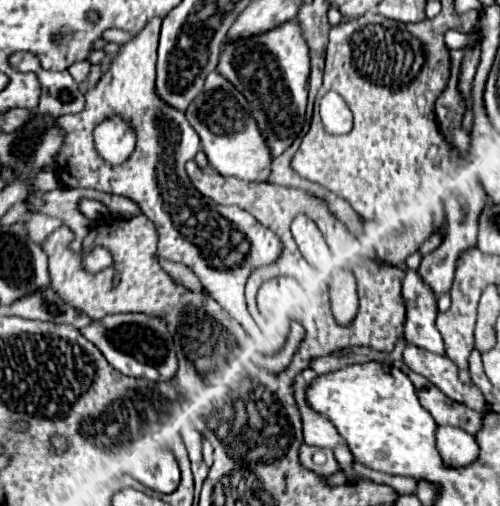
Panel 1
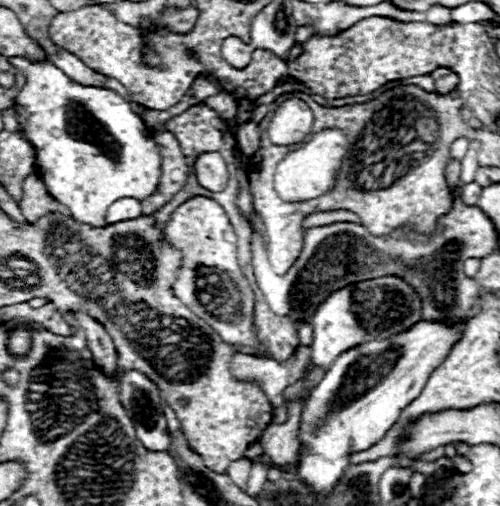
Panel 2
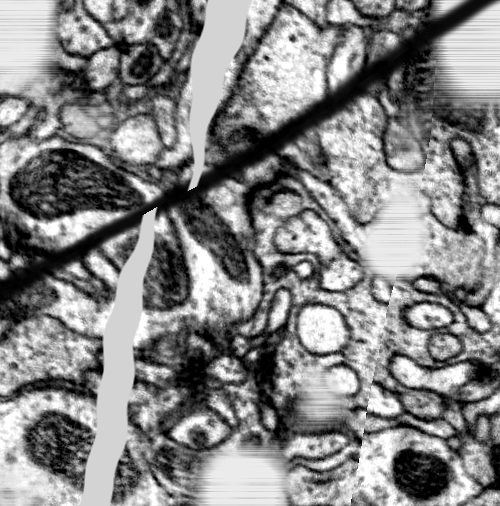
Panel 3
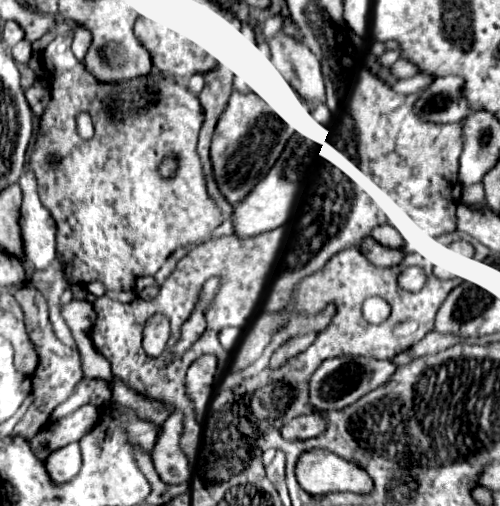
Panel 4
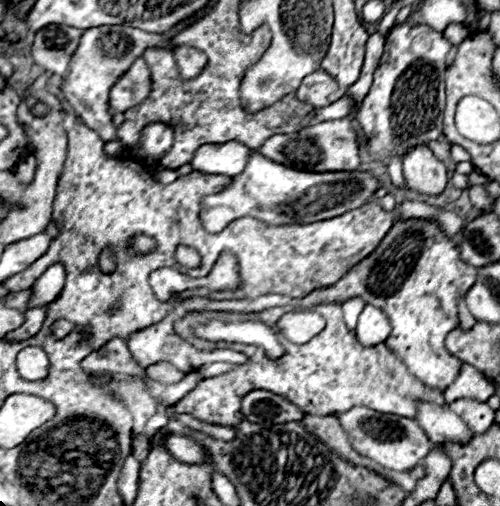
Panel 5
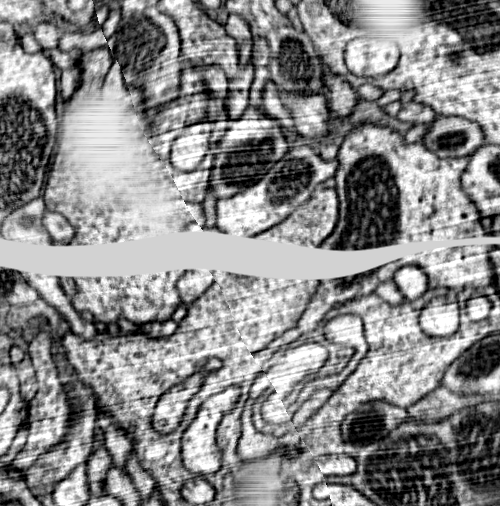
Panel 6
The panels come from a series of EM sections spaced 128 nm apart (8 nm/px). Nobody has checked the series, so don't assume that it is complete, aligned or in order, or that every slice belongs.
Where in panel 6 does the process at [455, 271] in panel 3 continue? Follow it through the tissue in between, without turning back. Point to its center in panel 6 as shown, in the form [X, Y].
[394, 198]

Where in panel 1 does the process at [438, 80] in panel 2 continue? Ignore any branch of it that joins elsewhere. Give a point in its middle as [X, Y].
[454, 40]

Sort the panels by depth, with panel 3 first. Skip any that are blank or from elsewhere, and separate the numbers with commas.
3, 5, 6, 4, 1, 2

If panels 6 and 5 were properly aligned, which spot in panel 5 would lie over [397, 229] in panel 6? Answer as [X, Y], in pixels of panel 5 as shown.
[395, 289]

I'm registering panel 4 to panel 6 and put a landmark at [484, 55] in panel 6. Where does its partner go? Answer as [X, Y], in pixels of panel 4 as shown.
[458, 14]

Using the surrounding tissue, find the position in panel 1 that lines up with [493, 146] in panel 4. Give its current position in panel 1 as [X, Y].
[25, 137]

